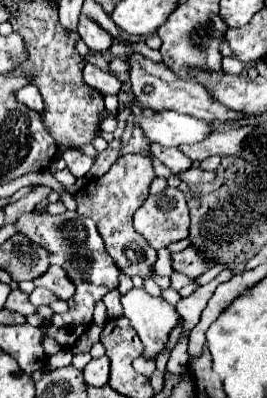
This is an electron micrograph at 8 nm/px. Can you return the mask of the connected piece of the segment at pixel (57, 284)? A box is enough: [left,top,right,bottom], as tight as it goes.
[34,265,74,301]

